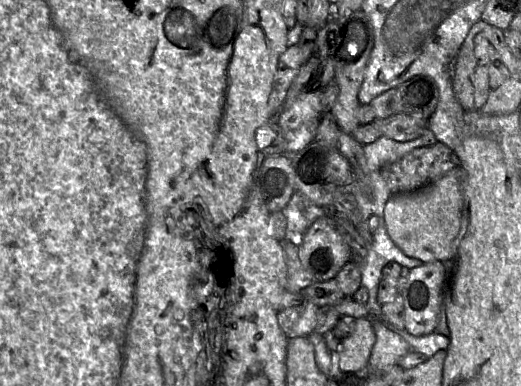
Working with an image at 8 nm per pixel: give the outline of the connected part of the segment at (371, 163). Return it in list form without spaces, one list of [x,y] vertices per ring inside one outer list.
[[[423,135],[408,141],[396,141],[386,136],[380,136],[372,143],[363,145],[362,156],[358,160],[360,173],[356,173],[355,179],[346,186],[354,196],[358,206],[358,223],[354,224],[356,230],[363,238],[366,245],[366,256],[358,264],[361,273],[361,285],[368,291],[367,309],[372,318],[381,318],[381,306],[377,301],[377,292],[382,280],[382,269],[389,262],[397,262],[408,269],[416,268],[424,263],[421,260],[406,256],[390,239],[385,227],[384,208],[391,197],[391,192],[387,182],[381,174],[381,169],[387,164],[391,164],[415,148],[423,147]]]

